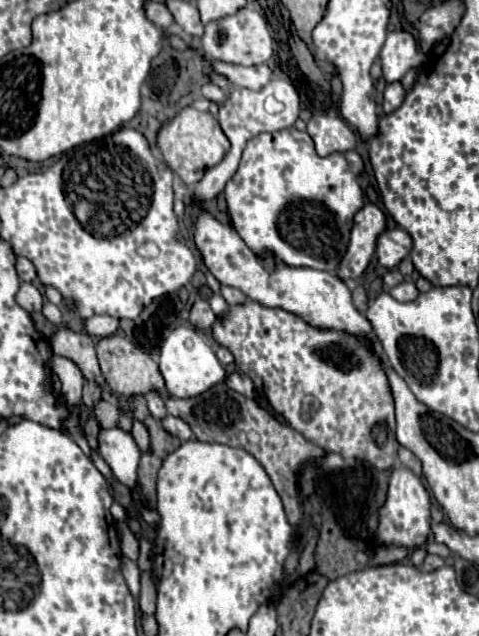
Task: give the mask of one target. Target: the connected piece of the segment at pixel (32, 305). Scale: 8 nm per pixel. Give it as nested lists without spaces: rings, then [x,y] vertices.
[[[21,283],[21,289],[17,293],[17,303],[25,311],[35,313],[35,311],[41,311],[41,307],[43,307],[43,295],[33,283]]]

